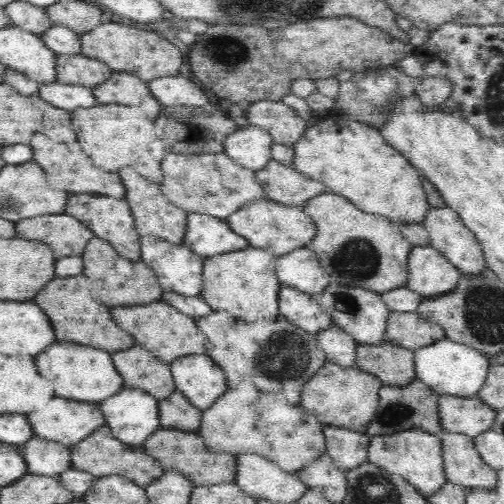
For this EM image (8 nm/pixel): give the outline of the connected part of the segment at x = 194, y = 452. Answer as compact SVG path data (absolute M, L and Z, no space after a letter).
M158 429L150 434L142 444L146 454L160 462L165 471L178 471L196 487L230 483L236 476L236 457L229 453L211 452L205 447L204 440L196 432L177 429Z

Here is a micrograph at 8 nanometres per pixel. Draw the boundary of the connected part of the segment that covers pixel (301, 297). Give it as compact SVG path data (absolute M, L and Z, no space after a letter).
M281 286L277 301L282 317L313 335L333 324L330 314L324 312L313 295L301 290Z

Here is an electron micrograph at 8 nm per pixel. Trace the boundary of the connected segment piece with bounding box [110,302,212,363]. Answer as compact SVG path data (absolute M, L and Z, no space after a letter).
M152 302L148 306L112 308L110 314L122 330L132 334L136 344L142 345L165 363L171 363L186 355L206 354L208 348L212 348L212 342L208 342L204 332L200 332L198 326L194 324L198 319L176 310L176 307L170 306L167 302Z

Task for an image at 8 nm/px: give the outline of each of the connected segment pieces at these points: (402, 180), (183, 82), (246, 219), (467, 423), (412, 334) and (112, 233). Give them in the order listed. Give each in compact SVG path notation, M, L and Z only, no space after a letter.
M332 120L307 128L302 138L292 147L294 156L291 160L298 172L324 182L328 191L346 196L352 204L368 214L380 214L394 222L420 224L424 222L431 204L424 190L421 173L408 159L399 153L380 131L362 122L346 122L350 132L338 136L338 120Z
M184 76L155 78L148 82L148 87L150 87L154 98L157 98L157 101L164 106L189 105L202 107L208 102L206 94Z
M266 198L250 201L224 220L230 229L248 240L250 247L268 249L276 257L284 256L301 246L308 246L318 230L302 206L286 206Z
M452 394L439 396L440 427L445 432L456 432L476 438L492 428L497 411L484 404L478 395L458 397Z
M391 311L384 335L386 343L394 343L413 351L444 338L445 331L439 324L424 320L416 311Z
M72 194L64 207L64 214L77 218L86 228L93 230L96 237L109 242L122 257L134 262L141 260L141 244L134 224L134 217L128 202L110 196Z

